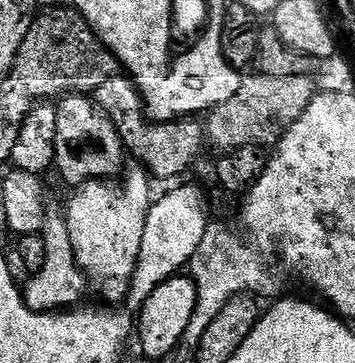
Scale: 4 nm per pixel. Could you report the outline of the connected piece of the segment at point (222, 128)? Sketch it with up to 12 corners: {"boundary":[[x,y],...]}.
{"boundary":[[312,77],[241,80],[207,114],[223,155],[275,146],[318,92]]}

